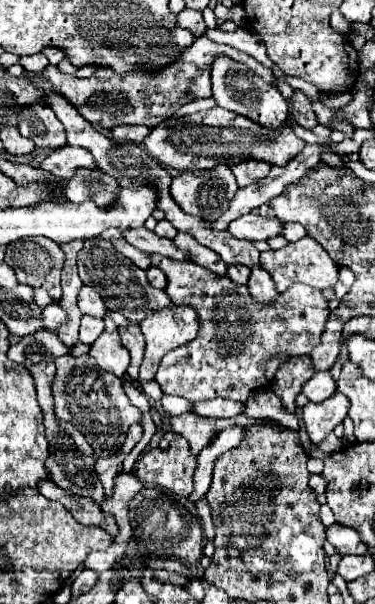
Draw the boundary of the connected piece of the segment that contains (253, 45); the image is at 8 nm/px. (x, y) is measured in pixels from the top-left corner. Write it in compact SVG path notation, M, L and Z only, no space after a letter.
M238 27L234 33L226 33L222 29L208 29L206 35L208 39L216 41L216 43L226 43L230 47L236 47L238 51L244 51L248 55L252 55L258 63L274 69L276 65L270 63L270 57L266 55L266 47L262 47L262 39L258 33L250 31L248 27Z

